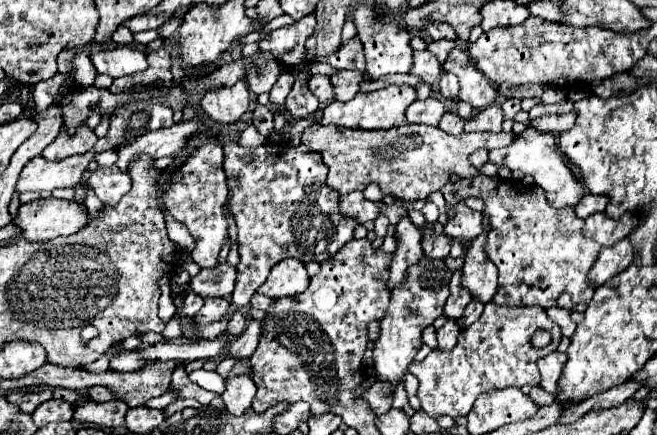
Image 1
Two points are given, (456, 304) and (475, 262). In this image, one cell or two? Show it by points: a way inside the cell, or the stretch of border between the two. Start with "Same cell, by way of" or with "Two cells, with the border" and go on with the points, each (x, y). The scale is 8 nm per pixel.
Two cells, with the border (463, 271), (461, 284), (462, 287), (464, 287), (465, 292), (468, 292), (469, 296), (472, 296), (472, 299)

